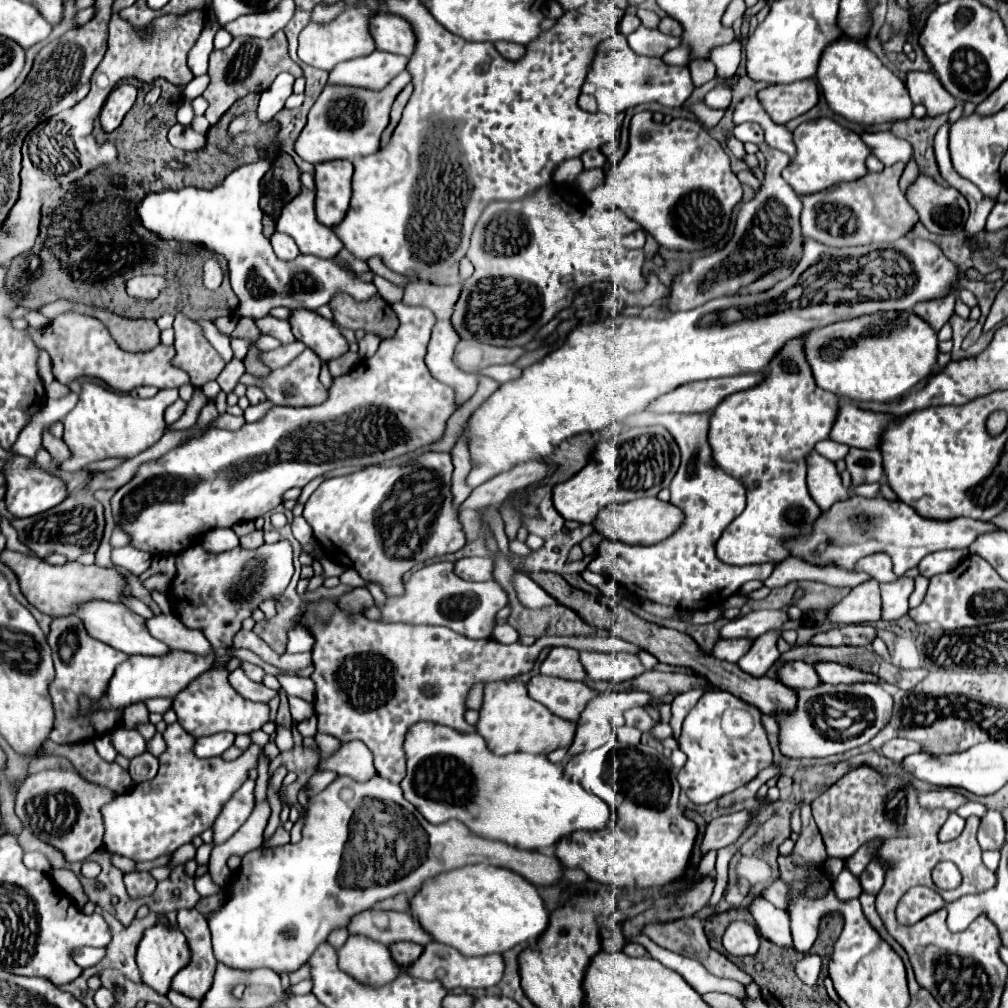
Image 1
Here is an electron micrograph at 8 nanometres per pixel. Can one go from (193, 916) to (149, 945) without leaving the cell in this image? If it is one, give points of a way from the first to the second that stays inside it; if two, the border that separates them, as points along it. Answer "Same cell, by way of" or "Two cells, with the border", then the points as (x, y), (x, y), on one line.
Two cells, with the border (171, 989), (172, 978), (189, 962), (189, 948), (186, 937), (184, 936), (184, 933), (176, 926)

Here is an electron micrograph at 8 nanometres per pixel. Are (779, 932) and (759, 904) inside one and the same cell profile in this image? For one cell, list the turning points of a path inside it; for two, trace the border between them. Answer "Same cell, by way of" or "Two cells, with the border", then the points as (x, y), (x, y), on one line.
Same cell, by way of (770, 918)

